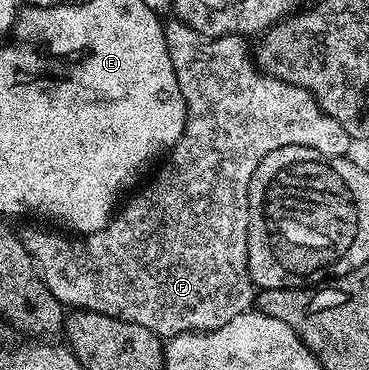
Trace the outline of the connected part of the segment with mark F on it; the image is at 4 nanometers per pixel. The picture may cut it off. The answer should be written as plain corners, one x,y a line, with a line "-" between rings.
172,20
172,23
169,21
165,25
164,35
170,52
170,60
174,64
174,72
178,76
178,88
182,88
188,115
178,144
159,167
160,178
154,179
153,182
145,181
142,188
137,189
123,203
122,209
104,230
80,237
69,236
55,229
52,229
53,231
39,230
38,227
32,226
29,230
19,231
18,237
20,243
26,248
26,252
30,252
30,256
36,261
36,269
40,279
46,284
46,288
50,288
52,295
59,302
63,302
65,307
114,316
130,324
142,324
142,328
150,328
150,332
159,334
161,339
167,340
176,334
190,334
197,330
217,330
222,328
222,324
230,324
234,316
249,313
253,309
258,290
252,285
252,277
248,271
248,189
252,178
256,175
258,164
262,164
262,160
270,156
270,152
283,146
309,146
323,154
325,158
343,158
349,153
348,149
352,146
353,135
350,130
350,135
348,135
348,130
344,127
347,125
341,124
331,114
324,113
320,103
316,101
315,94
309,90
303,90
300,86
285,82
283,78
265,76
261,73
250,53
250,46
244,43
247,41
241,35
228,34
225,38
205,40
195,34
186,23
179,20

